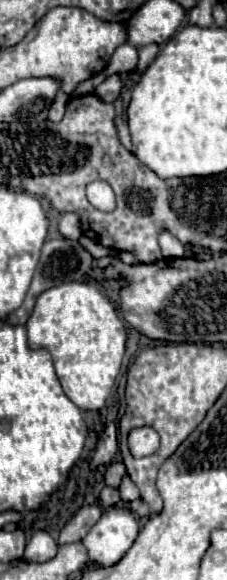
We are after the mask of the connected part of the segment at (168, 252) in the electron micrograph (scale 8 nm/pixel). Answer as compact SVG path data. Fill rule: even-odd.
M163 232L159 236L159 244L161 244L161 252L165 258L183 258L185 248L181 242L177 242L177 238L173 238L169 232Z

